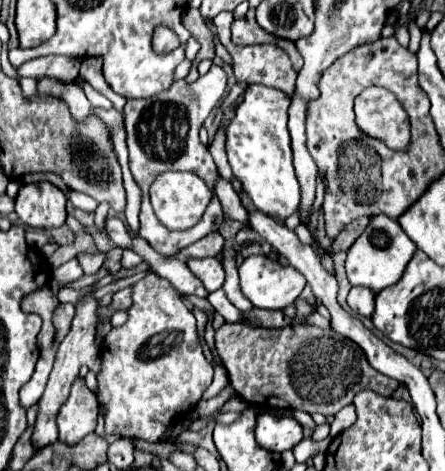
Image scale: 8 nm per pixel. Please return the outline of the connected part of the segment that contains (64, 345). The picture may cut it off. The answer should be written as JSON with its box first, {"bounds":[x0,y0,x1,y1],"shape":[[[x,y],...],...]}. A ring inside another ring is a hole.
{"bounds":[33,294,101,450],"shape":[[[93,294],[81,296],[79,302],[75,304],[75,318],[73,318],[73,326],[69,330],[69,334],[65,336],[65,340],[59,346],[57,358],[55,358],[55,366],[51,370],[45,394],[39,400],[39,414],[37,414],[37,422],[35,422],[35,432],[33,432],[33,444],[39,450],[41,446],[47,446],[49,442],[57,440],[57,424],[55,418],[61,410],[61,406],[67,402],[71,386],[75,382],[75,378],[79,376],[79,368],[83,364],[87,364],[91,370],[99,370],[101,358],[99,358],[99,346],[95,344],[95,324],[97,324],[97,300],[93,298]]]}

